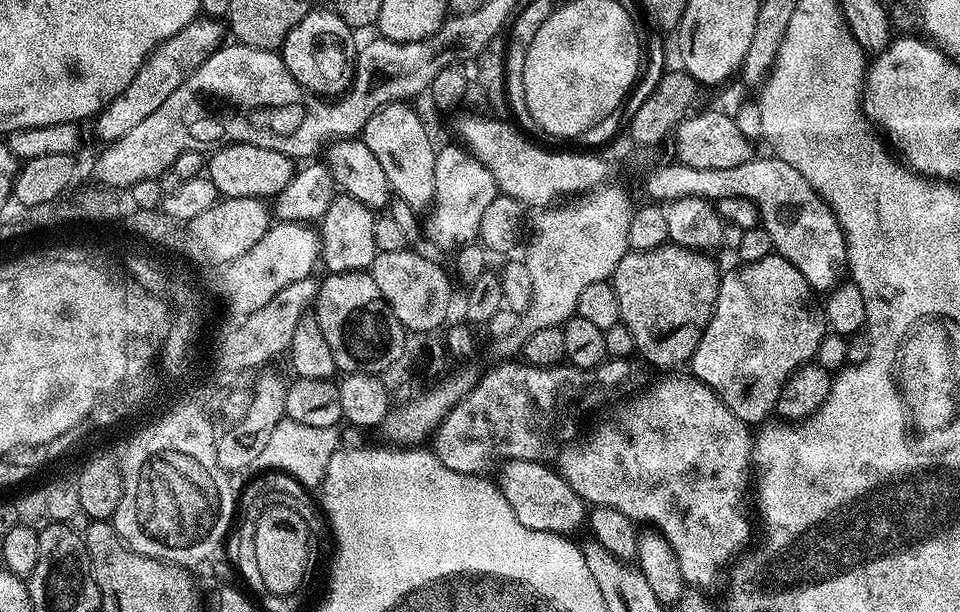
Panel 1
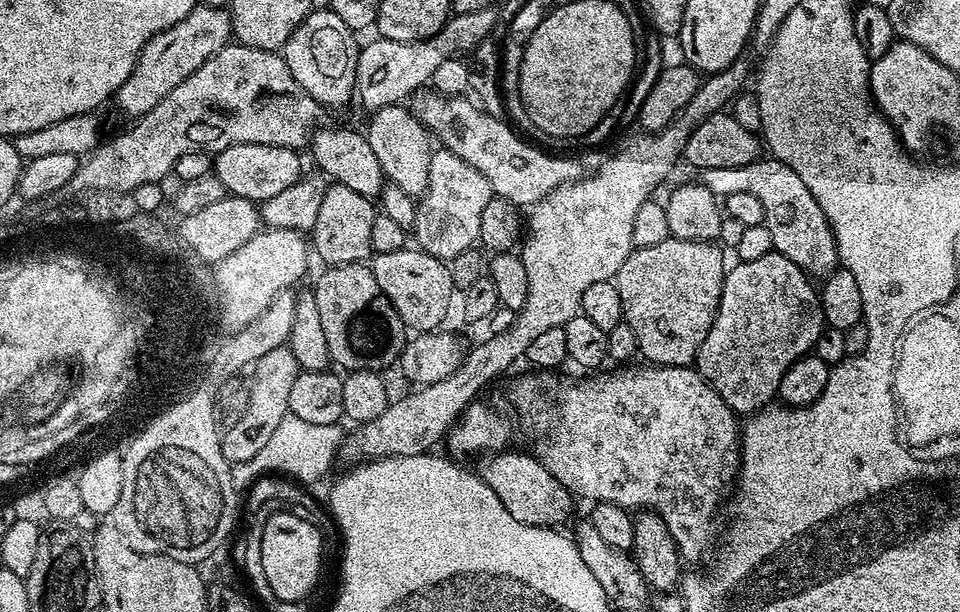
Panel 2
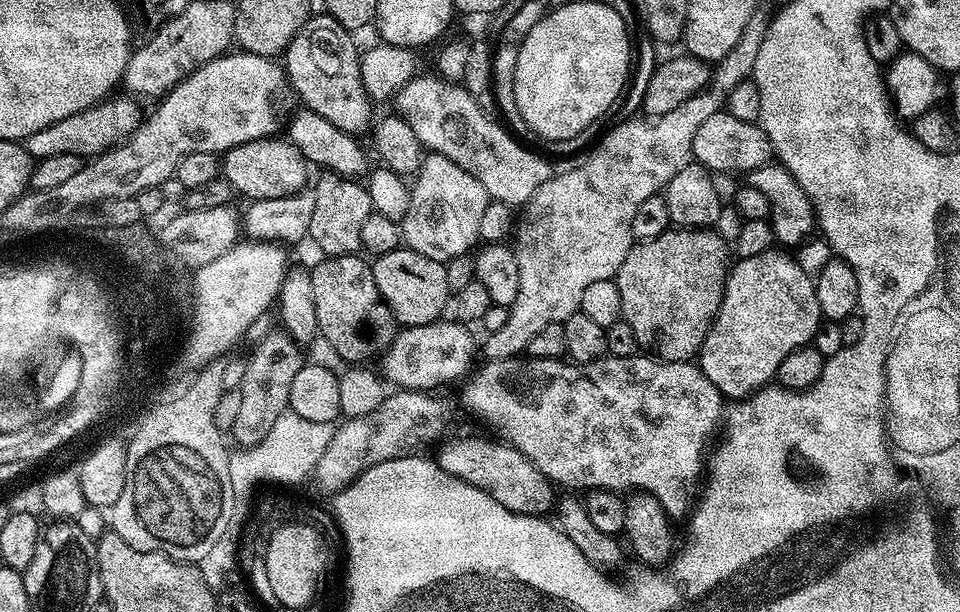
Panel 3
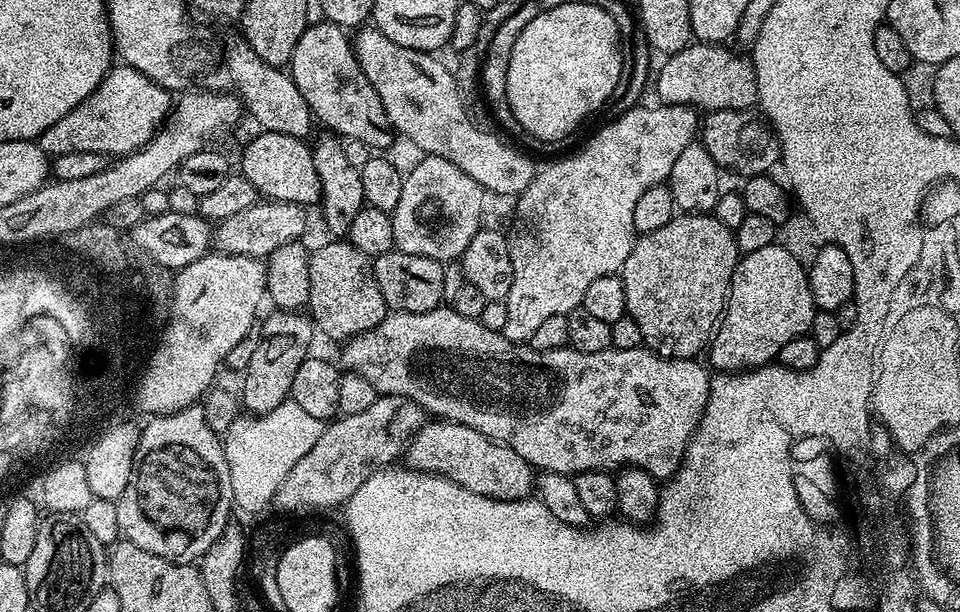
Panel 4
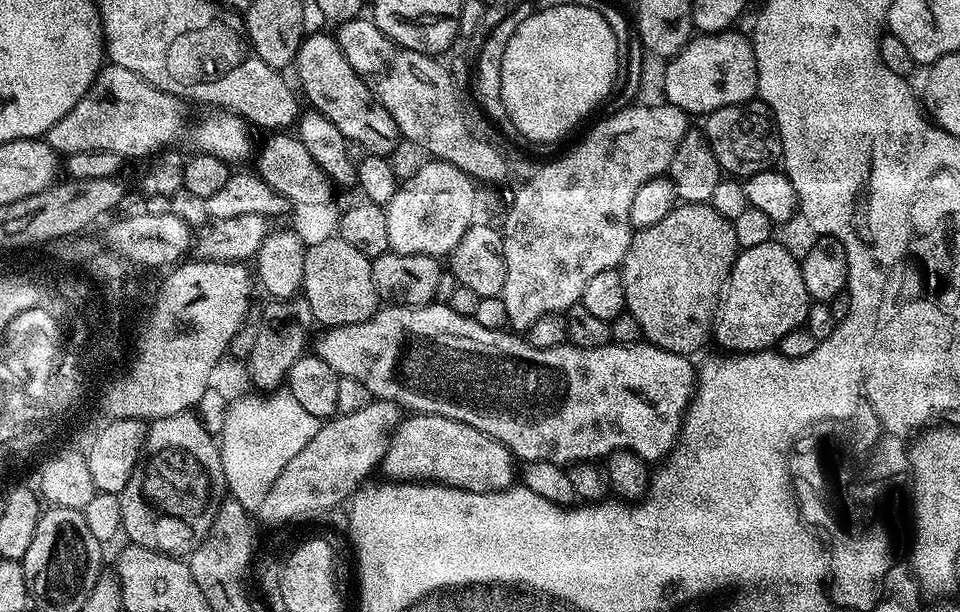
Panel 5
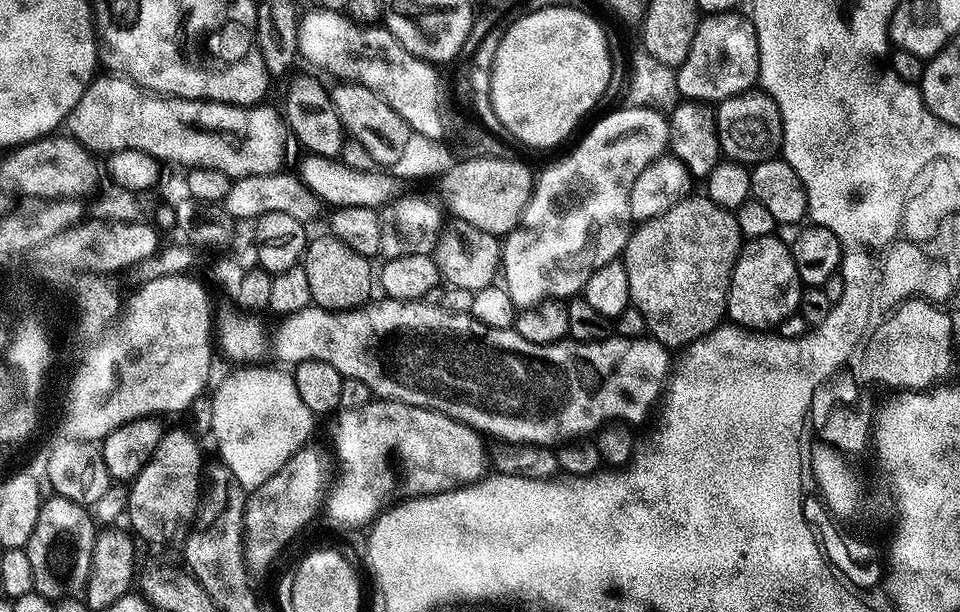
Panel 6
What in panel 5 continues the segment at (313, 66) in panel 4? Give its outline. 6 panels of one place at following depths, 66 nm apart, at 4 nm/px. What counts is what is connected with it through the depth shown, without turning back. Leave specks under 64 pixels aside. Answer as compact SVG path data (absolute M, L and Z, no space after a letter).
M313 31L305 35L300 42L300 50L296 53L294 69L300 75L300 84L308 95L308 100L315 111L321 112L340 133L353 145L365 148L365 153L373 157L391 157L391 152L399 144L402 137L394 118L377 102L372 91L364 84L346 58L340 53L331 35L323 36L323 31Z

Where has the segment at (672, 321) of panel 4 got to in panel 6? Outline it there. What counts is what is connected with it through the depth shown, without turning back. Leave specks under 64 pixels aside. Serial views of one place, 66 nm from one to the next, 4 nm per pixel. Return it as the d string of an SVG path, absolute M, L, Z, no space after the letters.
M689 194L682 202L670 206L666 214L637 223L624 247L622 263L626 266L626 278L630 278L631 307L646 318L647 335L669 350L684 350L721 327L728 311L728 287L741 247L735 211L716 205L705 194Z

